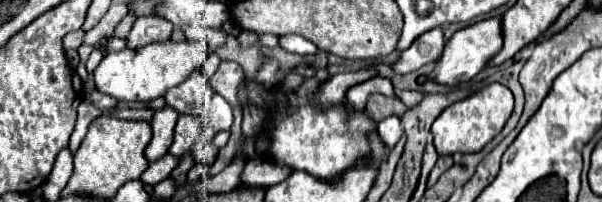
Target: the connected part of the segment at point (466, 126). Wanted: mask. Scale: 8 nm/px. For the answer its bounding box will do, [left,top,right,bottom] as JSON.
[431,83,513,155]

